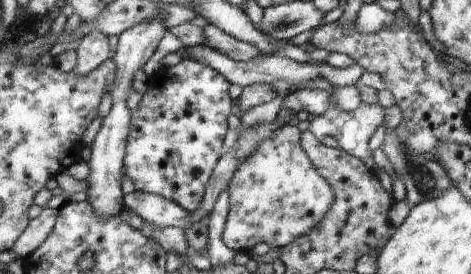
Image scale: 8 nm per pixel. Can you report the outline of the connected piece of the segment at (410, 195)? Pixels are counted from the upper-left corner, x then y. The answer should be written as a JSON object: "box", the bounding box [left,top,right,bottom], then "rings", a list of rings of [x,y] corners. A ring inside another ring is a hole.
{"box":[380,130,452,208],"rings":[[[385,130],[384,141],[380,148],[387,155],[391,167],[393,167],[393,173],[403,181],[403,185],[406,187],[406,203],[411,208],[414,205],[419,205],[419,203],[425,203],[425,201],[431,201],[431,199],[439,197],[441,193],[445,193],[451,187],[452,181],[447,177],[445,169],[428,154],[413,153],[411,155],[409,149],[405,147],[405,143],[399,141],[397,130]]]}

